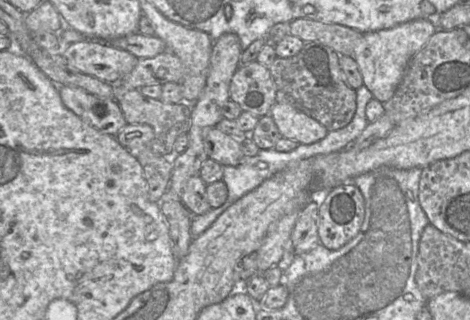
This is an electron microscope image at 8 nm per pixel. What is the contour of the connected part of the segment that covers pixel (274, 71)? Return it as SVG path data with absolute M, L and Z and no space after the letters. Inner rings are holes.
M307 42L296 55L287 58L276 57L269 66L270 73L276 85L276 102L288 103L306 115L315 119L328 132L347 126L356 112L356 91L352 89L339 65L339 55L320 42Z

